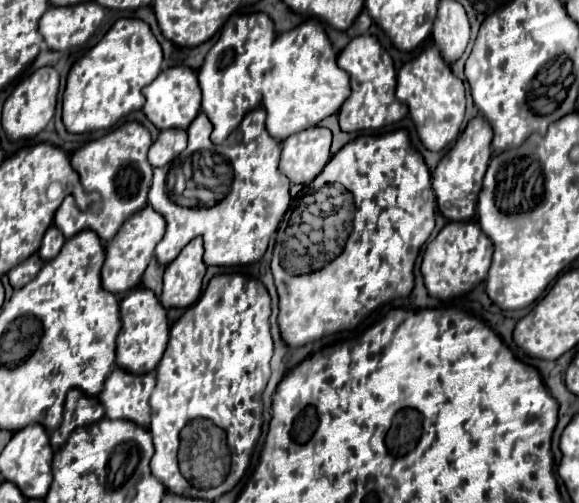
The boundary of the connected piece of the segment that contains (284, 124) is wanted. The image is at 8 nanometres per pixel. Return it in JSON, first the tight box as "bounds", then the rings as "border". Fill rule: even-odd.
{"bounds":[258,20,350,142],"border":[[[314,20],[278,34],[270,48],[270,64],[272,68],[260,78],[258,107],[266,110],[266,130],[278,142],[336,114],[350,96],[350,76],[338,68],[336,50]]]}

